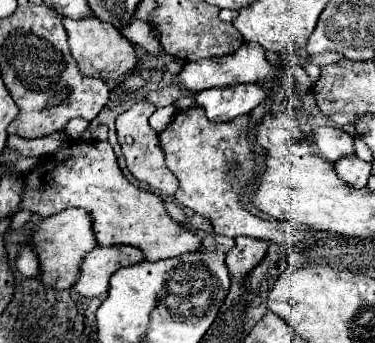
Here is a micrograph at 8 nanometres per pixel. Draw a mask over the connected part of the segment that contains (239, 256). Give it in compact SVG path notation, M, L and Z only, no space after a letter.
M238 236L234 248L226 254L226 266L230 274L236 280L242 280L242 276L252 270L266 254L268 242L266 240L254 240L246 236Z

